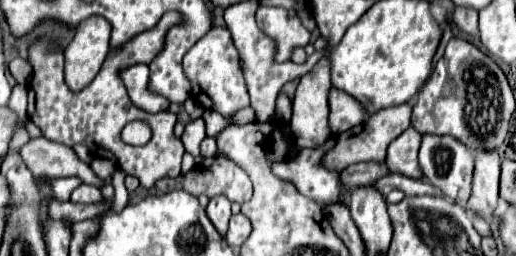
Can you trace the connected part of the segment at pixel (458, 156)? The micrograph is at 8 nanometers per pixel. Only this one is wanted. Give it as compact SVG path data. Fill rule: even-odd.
M423 134L421 148L419 148L419 166L423 176L437 186L443 196L455 202L467 202L471 194L471 176L473 176L473 154L471 150L461 144L453 136L437 136L437 134Z

